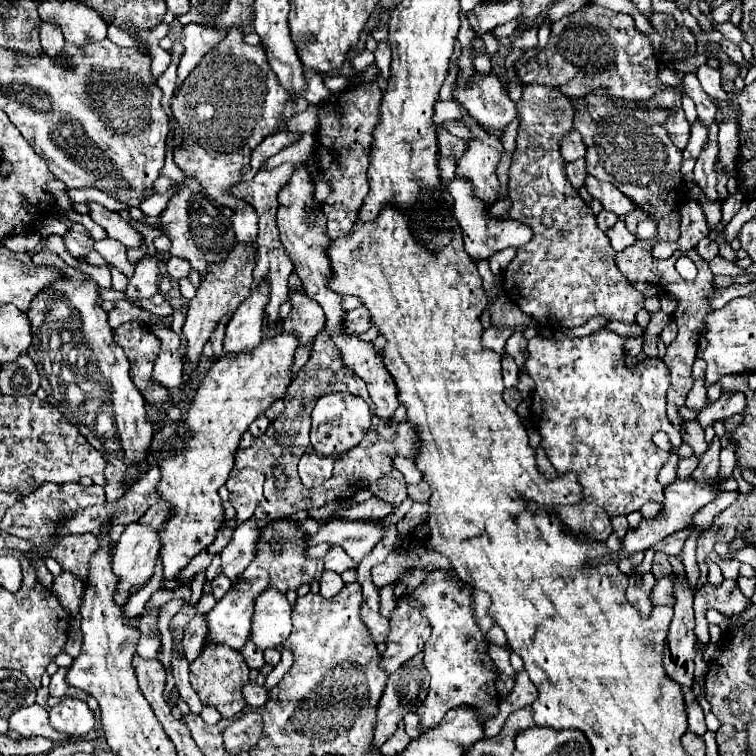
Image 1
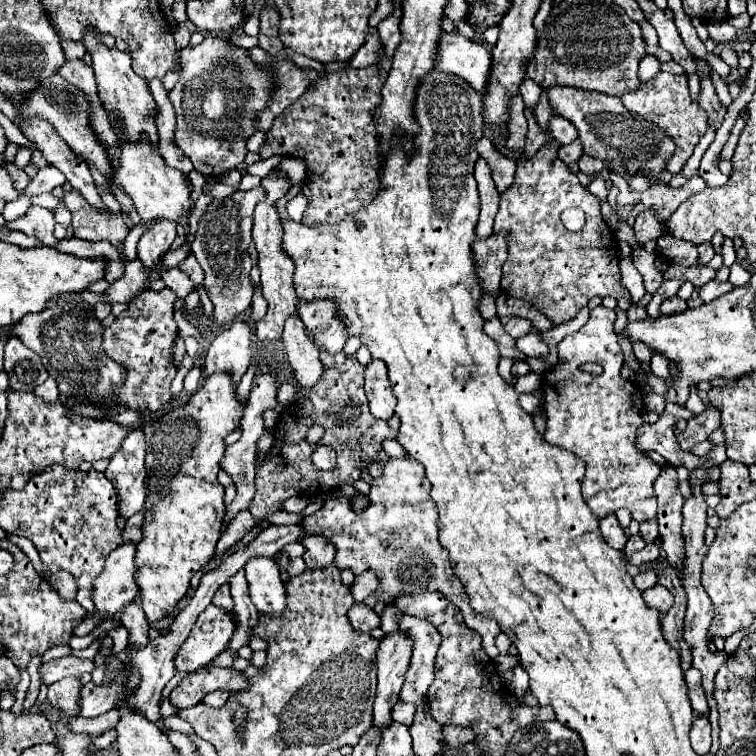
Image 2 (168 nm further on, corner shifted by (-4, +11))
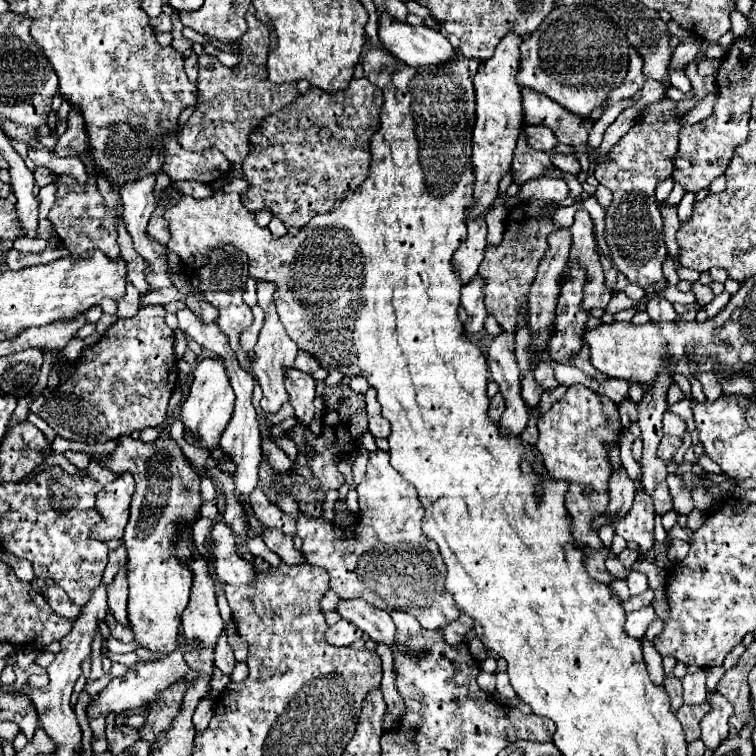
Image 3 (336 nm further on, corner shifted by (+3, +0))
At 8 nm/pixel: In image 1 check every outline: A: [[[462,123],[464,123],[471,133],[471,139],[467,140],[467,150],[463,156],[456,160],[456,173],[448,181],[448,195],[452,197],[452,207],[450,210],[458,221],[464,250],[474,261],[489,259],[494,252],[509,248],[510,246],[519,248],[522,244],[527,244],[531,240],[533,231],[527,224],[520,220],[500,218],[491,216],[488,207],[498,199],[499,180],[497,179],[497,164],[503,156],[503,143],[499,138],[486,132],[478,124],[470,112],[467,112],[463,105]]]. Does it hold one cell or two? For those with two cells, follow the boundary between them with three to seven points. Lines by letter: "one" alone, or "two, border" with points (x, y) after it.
A: two, border (456, 173), (470, 181), (474, 188), (473, 193), (488, 206)

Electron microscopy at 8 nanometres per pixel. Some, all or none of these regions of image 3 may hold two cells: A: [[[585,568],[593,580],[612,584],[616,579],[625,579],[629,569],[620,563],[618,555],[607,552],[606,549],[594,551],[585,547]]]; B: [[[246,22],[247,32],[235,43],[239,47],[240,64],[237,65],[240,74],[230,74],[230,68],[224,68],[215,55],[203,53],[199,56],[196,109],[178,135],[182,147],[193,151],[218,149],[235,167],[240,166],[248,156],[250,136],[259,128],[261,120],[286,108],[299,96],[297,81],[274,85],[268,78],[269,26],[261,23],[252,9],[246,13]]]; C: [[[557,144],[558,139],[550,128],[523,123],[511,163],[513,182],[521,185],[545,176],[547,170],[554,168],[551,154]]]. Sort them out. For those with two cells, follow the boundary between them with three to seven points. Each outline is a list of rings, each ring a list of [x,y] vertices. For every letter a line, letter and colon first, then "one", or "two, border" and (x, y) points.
A: two, border (606, 551), (604, 567), (616, 578)
B: one
C: two, border (527, 125), (524, 129), (527, 143), (535, 149), (550, 154)

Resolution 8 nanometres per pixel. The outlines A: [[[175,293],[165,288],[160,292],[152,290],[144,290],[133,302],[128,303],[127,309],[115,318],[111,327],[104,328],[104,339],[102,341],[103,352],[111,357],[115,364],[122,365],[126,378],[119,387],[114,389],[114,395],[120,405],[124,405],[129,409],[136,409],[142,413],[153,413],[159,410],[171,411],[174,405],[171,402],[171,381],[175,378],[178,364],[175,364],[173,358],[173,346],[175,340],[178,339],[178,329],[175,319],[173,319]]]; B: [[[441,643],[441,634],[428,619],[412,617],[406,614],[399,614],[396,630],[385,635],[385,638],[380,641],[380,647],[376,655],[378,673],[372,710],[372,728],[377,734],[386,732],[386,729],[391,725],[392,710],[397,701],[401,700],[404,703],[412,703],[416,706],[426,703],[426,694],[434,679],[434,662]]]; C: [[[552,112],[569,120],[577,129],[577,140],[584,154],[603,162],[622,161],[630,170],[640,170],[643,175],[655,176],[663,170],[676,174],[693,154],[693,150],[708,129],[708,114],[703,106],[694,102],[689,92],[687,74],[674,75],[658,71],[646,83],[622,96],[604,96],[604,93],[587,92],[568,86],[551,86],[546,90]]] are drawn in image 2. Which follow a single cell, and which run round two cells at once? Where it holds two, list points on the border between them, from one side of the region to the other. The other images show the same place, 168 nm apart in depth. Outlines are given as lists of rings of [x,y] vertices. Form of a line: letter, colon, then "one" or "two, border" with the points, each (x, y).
A: one
B: two, border (395, 630), (405, 633), (411, 640), (411, 655), (398, 696), (400, 699)
C: two, border (620, 97), (628, 112), (649, 120), (672, 140), (674, 150), (666, 159), (665, 169)

